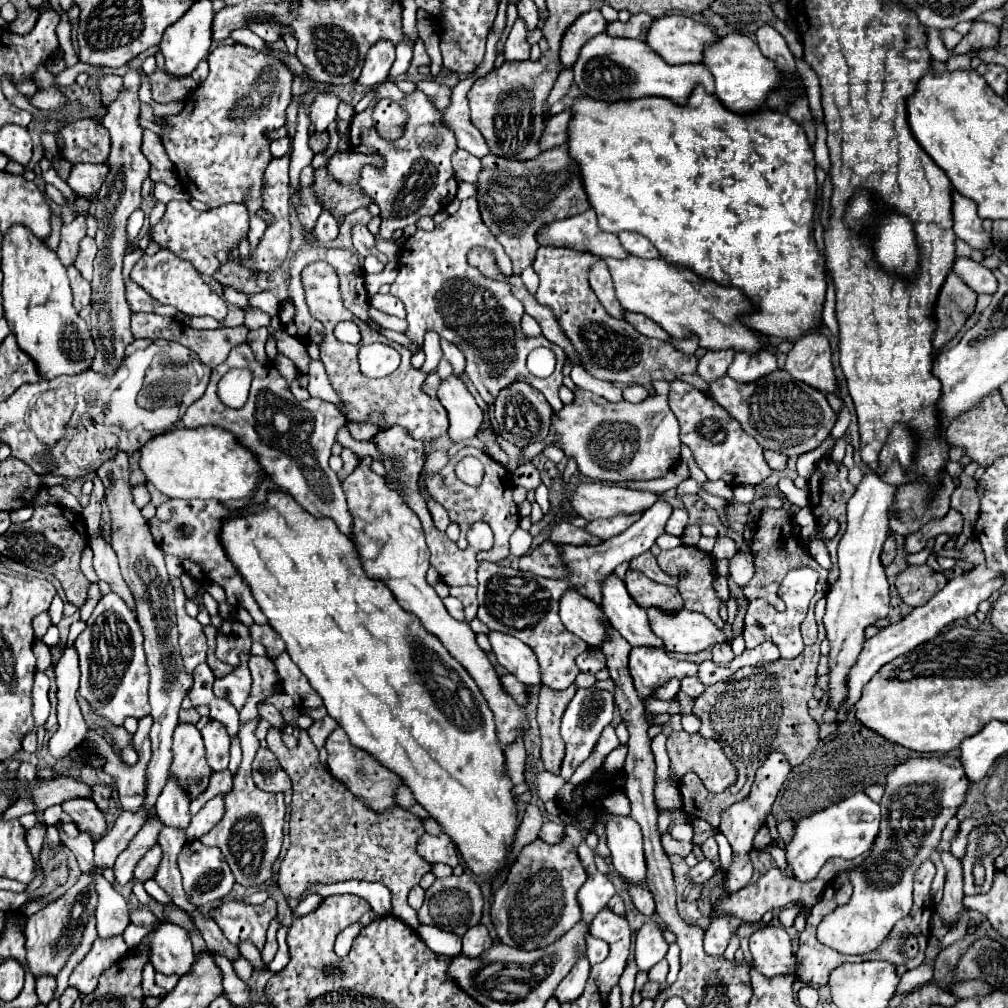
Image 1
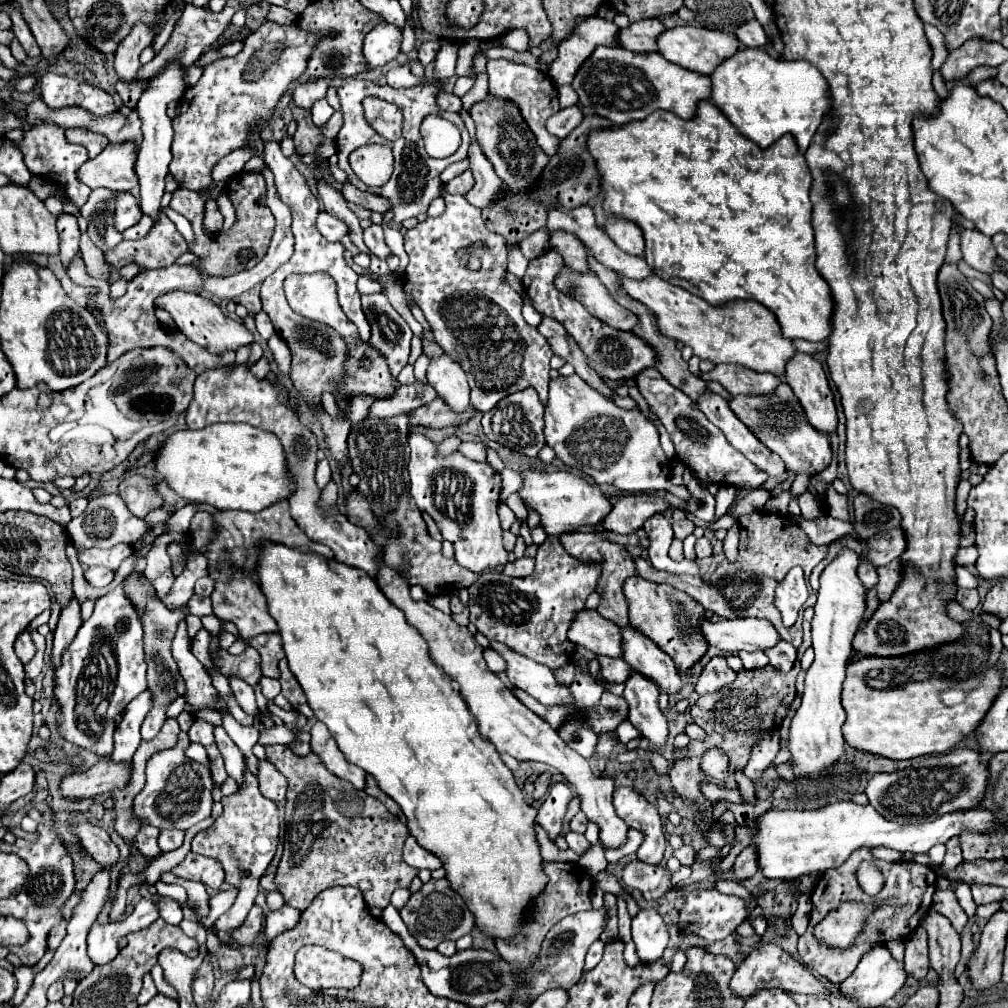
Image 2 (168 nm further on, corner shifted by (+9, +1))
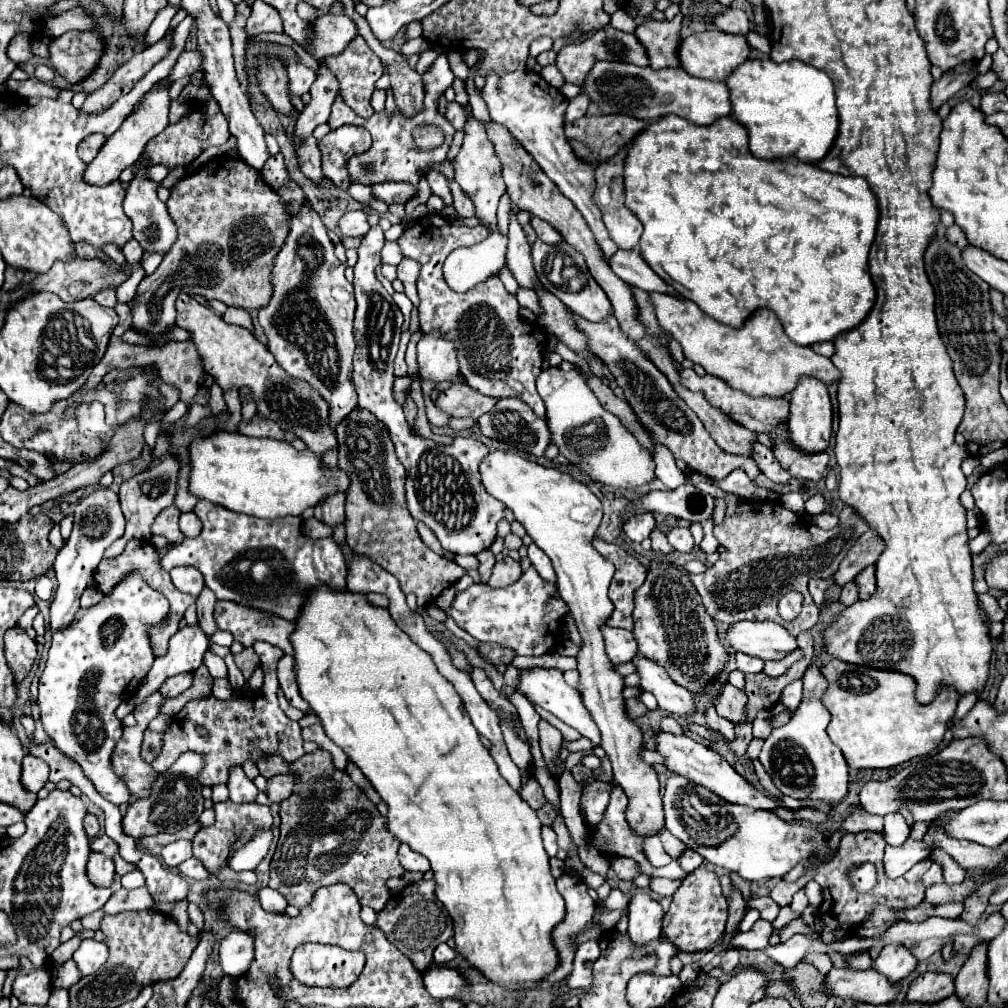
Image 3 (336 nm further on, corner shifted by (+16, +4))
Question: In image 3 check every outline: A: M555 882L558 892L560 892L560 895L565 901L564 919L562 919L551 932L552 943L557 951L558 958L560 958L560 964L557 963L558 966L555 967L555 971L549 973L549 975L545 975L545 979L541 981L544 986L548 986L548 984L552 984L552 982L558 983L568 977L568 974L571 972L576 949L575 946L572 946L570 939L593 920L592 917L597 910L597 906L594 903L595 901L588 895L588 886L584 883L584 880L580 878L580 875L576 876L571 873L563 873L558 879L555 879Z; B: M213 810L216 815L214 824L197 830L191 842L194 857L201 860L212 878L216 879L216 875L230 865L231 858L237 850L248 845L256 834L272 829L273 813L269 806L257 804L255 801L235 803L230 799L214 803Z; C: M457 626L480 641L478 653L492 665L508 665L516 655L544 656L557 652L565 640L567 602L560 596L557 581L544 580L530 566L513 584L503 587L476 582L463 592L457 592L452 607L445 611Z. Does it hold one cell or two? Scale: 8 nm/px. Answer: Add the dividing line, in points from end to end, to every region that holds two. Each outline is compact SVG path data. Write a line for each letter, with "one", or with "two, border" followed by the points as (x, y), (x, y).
A: one
B: one
C: two, border (480, 643), (494, 642), (511, 649), (516, 654)

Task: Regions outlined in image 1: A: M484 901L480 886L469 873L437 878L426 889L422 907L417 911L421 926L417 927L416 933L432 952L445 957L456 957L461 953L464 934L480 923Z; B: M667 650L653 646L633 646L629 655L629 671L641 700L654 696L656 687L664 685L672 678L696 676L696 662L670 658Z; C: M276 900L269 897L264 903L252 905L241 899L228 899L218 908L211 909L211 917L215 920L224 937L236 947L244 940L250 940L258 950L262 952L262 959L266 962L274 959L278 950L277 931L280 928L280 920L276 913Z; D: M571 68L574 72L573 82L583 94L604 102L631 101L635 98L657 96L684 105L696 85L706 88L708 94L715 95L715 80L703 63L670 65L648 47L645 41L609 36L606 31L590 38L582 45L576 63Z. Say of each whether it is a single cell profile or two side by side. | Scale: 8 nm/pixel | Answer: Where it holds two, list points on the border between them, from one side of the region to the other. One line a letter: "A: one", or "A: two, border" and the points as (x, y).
A: two, border (421, 925), (429, 924), (437, 928), (448, 929), (462, 937)
B: one
C: two, border (276, 917), (267, 927), (266, 939), (261, 950)
D: one

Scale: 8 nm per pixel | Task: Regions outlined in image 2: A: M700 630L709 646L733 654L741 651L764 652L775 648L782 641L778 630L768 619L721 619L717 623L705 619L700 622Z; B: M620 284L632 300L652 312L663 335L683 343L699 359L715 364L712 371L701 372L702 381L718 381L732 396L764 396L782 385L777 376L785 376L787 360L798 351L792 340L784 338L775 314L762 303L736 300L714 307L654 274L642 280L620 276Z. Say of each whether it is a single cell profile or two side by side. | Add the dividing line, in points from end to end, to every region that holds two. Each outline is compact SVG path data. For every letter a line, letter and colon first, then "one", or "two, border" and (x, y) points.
A: one
B: two, border (716, 366), (719, 363), (733, 363), (757, 372), (770, 372), (776, 376)

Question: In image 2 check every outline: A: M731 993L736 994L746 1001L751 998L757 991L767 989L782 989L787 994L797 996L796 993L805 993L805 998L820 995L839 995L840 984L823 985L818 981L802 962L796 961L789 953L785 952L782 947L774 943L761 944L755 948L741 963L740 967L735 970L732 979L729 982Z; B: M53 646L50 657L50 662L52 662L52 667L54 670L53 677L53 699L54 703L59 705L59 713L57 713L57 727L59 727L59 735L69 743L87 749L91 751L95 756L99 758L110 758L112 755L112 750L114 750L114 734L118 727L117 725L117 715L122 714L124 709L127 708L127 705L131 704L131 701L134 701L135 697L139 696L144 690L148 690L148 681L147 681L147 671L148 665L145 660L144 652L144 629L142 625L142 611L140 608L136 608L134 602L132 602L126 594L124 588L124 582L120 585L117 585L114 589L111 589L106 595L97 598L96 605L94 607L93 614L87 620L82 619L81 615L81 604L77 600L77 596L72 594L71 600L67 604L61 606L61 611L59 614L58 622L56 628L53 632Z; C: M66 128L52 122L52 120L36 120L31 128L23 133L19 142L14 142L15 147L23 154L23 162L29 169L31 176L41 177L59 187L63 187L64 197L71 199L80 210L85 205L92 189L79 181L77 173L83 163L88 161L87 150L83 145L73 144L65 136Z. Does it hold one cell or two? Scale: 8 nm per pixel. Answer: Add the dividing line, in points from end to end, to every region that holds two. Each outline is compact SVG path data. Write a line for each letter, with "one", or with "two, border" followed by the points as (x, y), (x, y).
A: one
B: two, border (84, 620), (78, 627), (72, 640), (61, 653), (59, 663), (55, 669)
C: one

